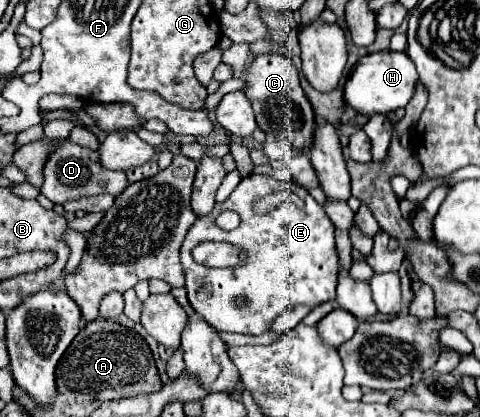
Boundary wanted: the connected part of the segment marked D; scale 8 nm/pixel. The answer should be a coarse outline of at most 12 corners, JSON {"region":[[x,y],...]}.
{"region":[[69,139],[47,159],[41,193],[57,205],[117,197],[125,171]]}

